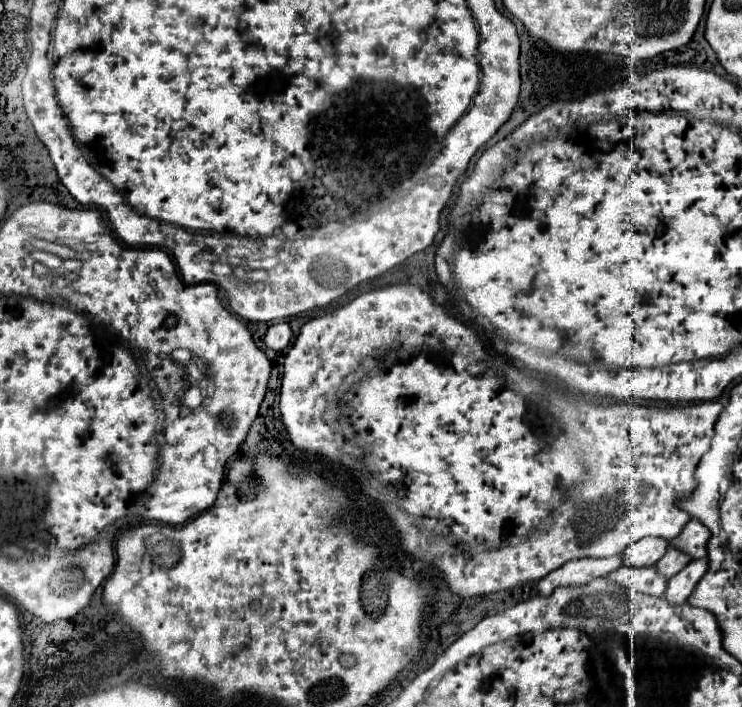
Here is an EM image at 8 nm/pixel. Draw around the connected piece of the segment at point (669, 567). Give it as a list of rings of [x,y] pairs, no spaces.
[[[669,545],[669,547],[667,547],[667,553],[657,561],[655,567],[657,567],[665,577],[673,577],[673,575],[679,573],[689,561],[691,561],[691,557],[689,557],[685,551],[681,551],[681,549],[675,547],[675,545]]]

